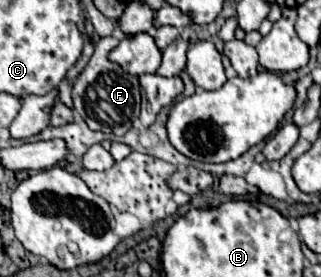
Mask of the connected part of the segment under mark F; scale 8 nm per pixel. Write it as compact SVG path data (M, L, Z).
M112 35L100 37L96 41L92 59L84 67L84 71L78 75L78 79L74 81L72 99L74 99L76 113L86 121L90 129L124 135L132 127L134 119L138 119L140 115L140 83L136 77L132 77L120 65L108 59L108 53L116 45L118 45L118 39Z

